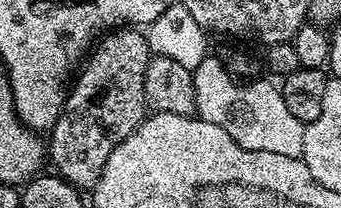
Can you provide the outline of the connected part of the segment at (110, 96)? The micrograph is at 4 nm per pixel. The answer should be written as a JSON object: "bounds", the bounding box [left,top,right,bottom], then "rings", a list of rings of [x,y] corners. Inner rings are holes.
{"bounds":[47,27,150,191],"rings":[[[117,27],[106,32],[96,42],[95,48],[88,54],[87,60],[84,62],[85,70],[83,70],[83,65],[80,72],[76,74],[65,98],[63,111],[48,134],[47,157],[50,162],[53,160],[53,165],[57,168],[54,170],[62,179],[69,182],[70,185],[74,185],[78,191],[92,190],[101,178],[103,167],[107,163],[107,159],[111,159],[117,144],[125,141],[127,135],[136,131],[145,120],[147,106],[143,91],[143,75],[147,75],[147,63],[150,56],[149,44],[140,28]]]}

